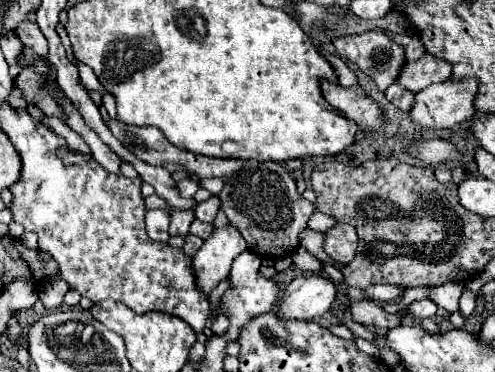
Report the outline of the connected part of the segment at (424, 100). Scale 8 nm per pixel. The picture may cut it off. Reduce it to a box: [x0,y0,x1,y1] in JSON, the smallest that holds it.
[408,80,476,128]

